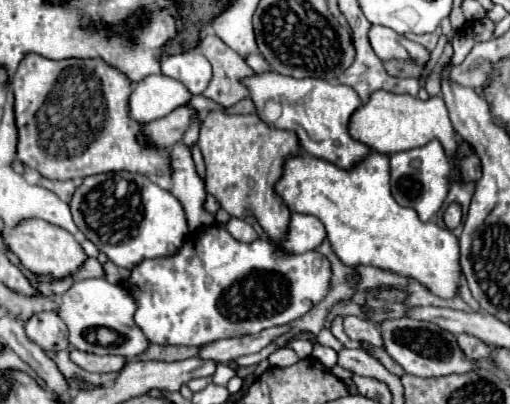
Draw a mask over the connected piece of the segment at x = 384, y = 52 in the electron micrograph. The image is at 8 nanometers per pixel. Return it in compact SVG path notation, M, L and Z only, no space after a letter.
M373 26L369 32L369 40L375 54L383 60L399 58L399 60L417 62L421 66L421 64L427 64L431 54L425 46L411 42L405 36L393 32L391 28L383 28L383 26Z

